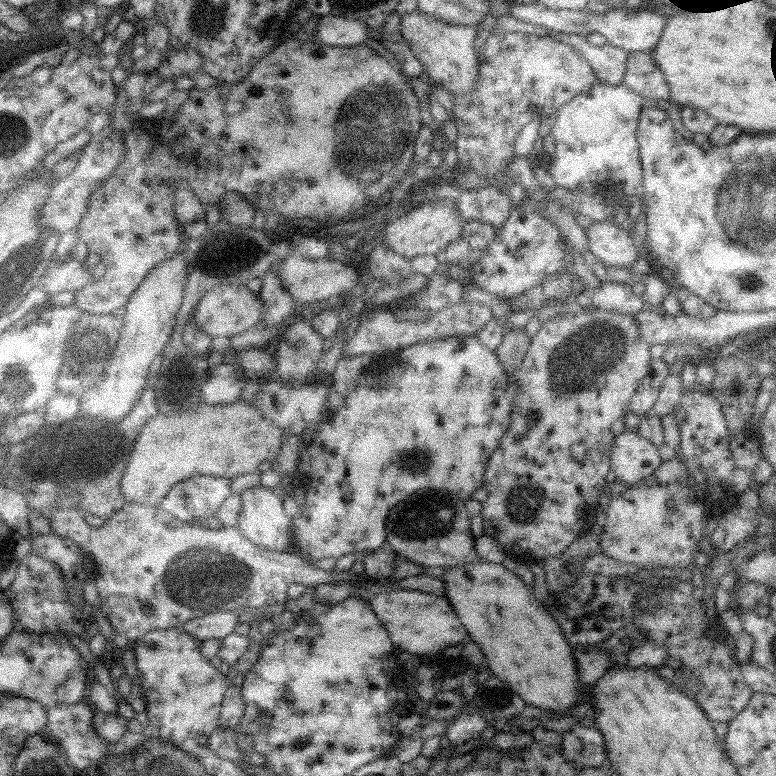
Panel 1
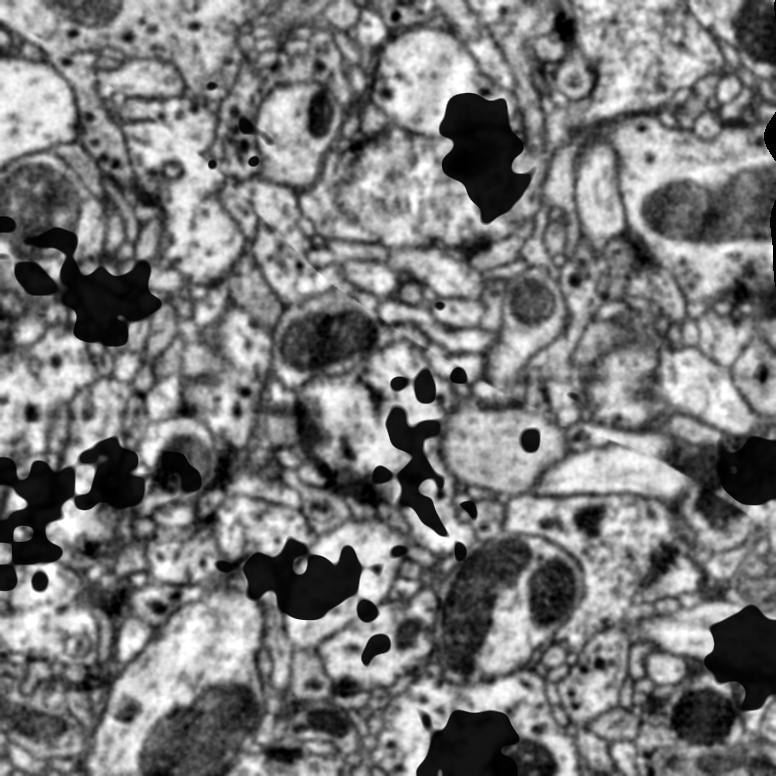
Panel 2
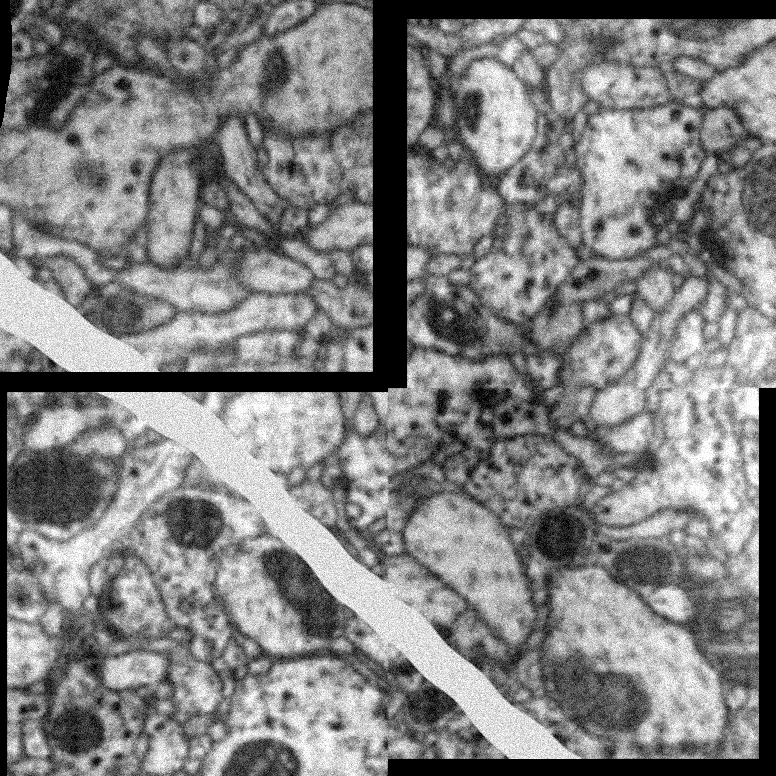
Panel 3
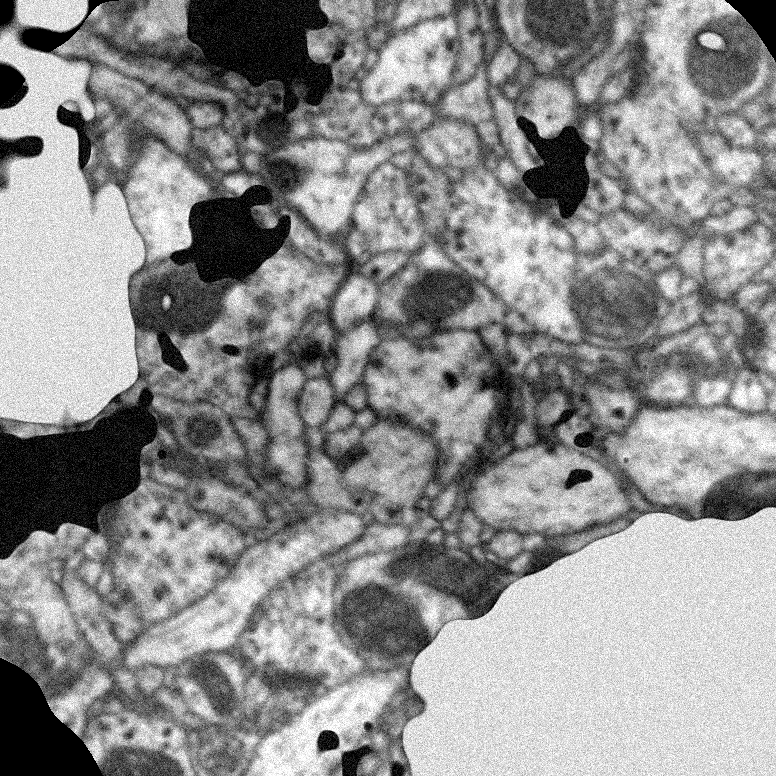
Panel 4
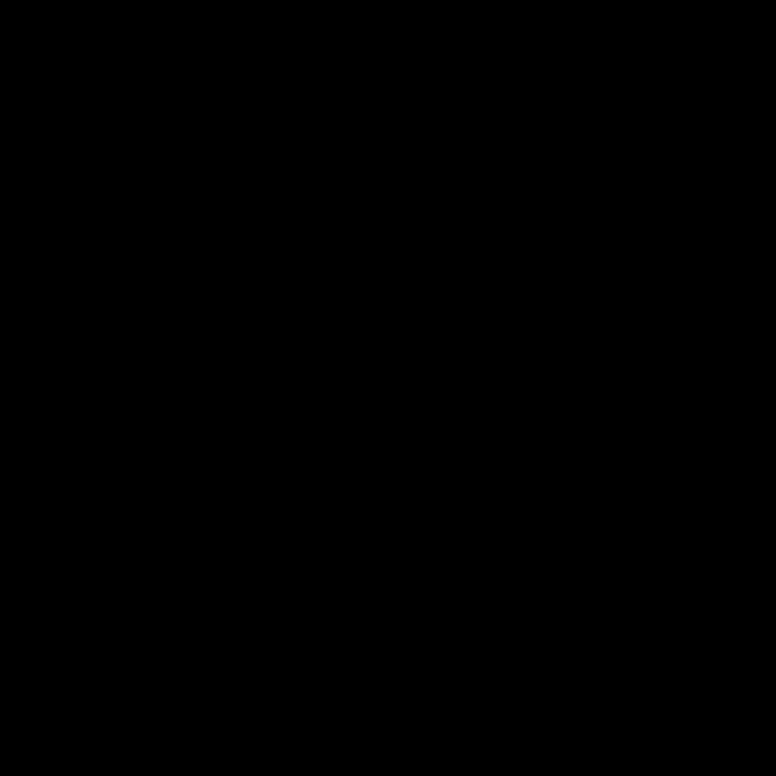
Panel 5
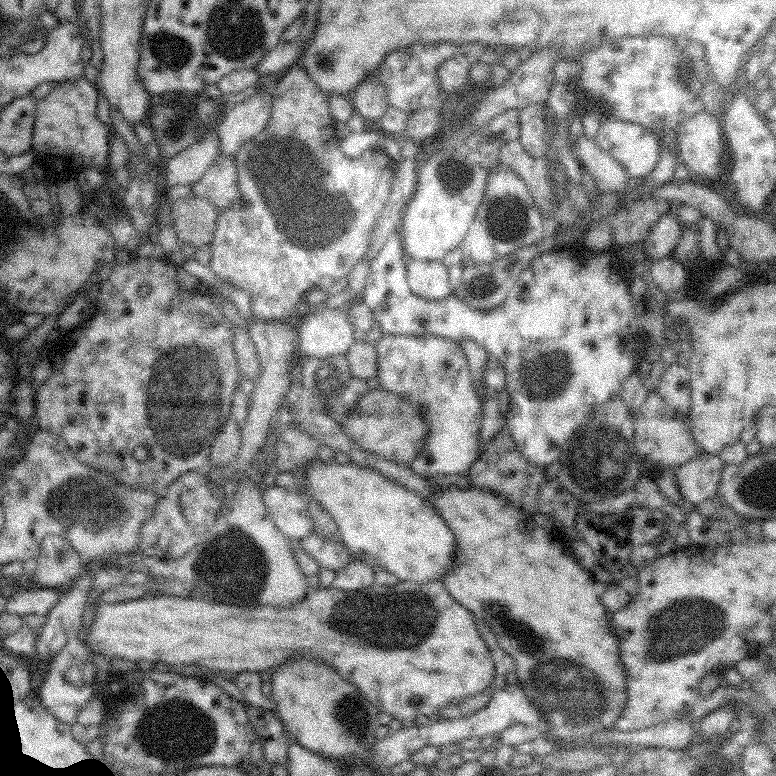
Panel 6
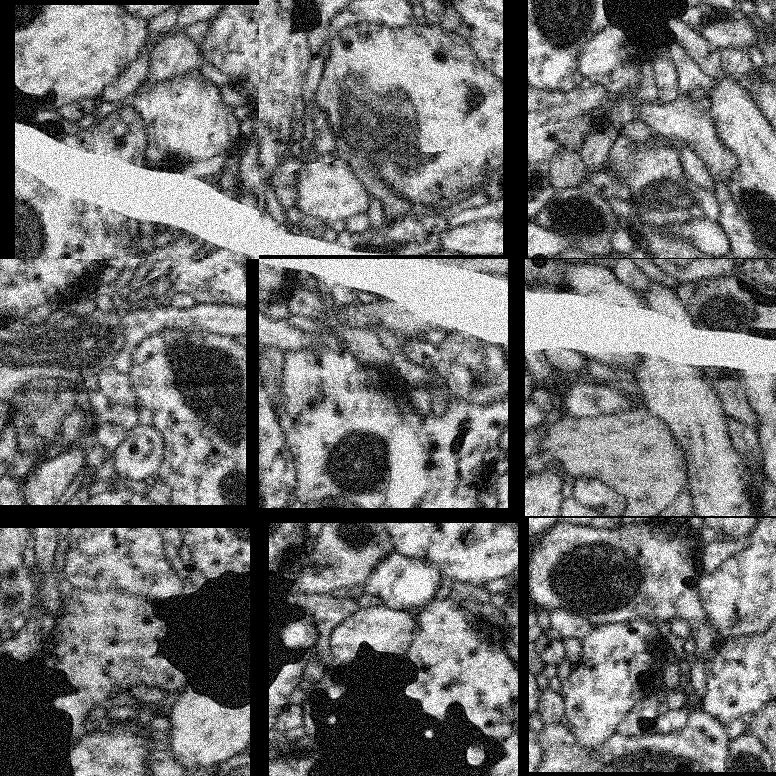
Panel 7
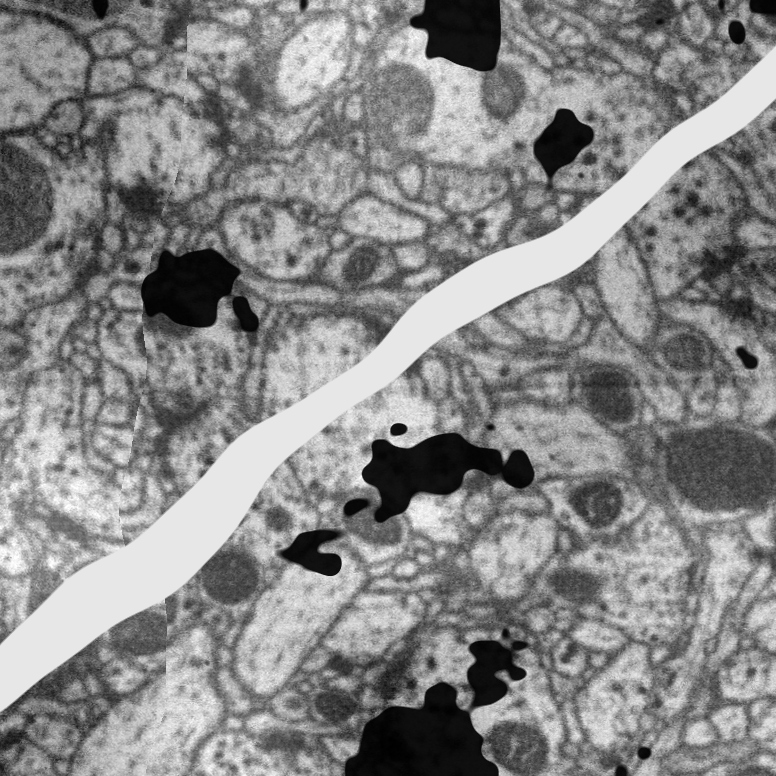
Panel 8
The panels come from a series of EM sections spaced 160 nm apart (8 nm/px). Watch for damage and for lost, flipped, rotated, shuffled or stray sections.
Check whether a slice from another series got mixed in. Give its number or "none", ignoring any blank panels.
none

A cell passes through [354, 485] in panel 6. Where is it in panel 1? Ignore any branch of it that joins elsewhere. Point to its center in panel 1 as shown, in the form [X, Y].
[522, 644]

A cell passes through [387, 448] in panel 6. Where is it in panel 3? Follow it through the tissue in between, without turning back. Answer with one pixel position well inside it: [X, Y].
[279, 428]

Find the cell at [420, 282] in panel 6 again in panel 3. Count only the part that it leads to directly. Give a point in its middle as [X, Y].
[366, 257]

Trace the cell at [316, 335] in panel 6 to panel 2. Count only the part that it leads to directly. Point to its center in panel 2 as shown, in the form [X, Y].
[455, 313]

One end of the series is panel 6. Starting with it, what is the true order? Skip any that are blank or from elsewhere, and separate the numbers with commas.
6, 4, 2, 3, 8, 1, 7

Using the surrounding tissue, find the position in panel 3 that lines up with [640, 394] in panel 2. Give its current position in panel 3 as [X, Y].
[113, 425]

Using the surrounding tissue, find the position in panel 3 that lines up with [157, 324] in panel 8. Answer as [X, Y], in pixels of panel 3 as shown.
[638, 356]

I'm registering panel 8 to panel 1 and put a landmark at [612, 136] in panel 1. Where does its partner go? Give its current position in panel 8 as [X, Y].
[149, 134]

